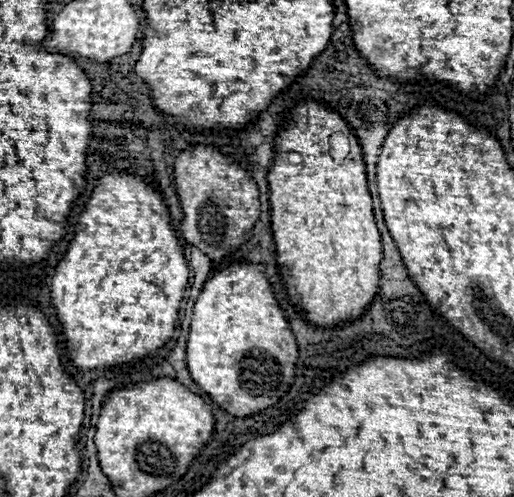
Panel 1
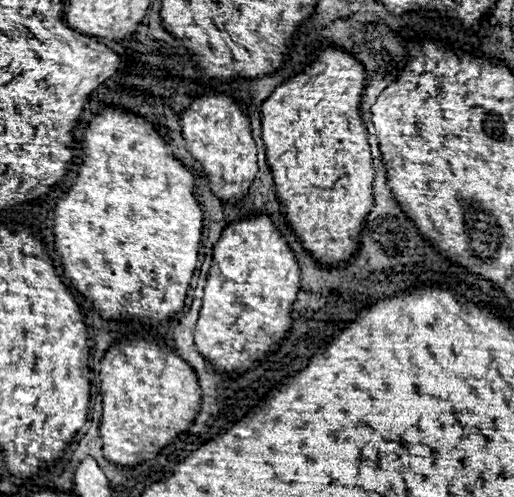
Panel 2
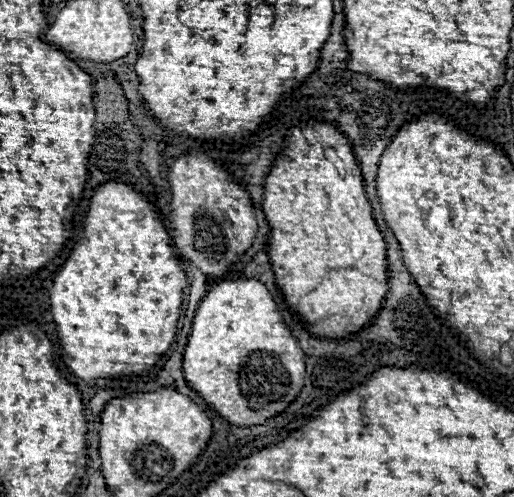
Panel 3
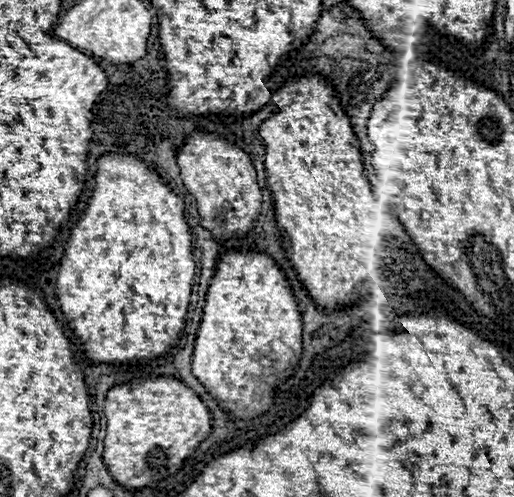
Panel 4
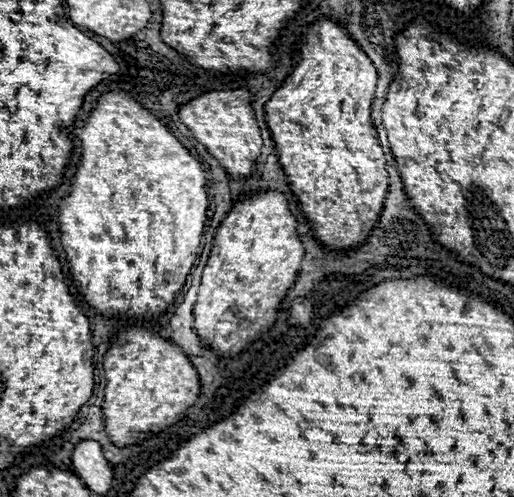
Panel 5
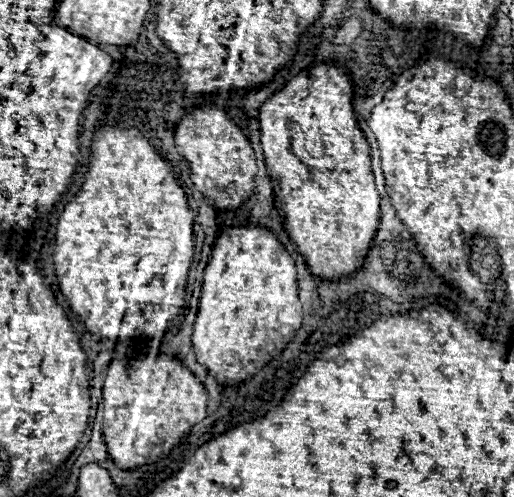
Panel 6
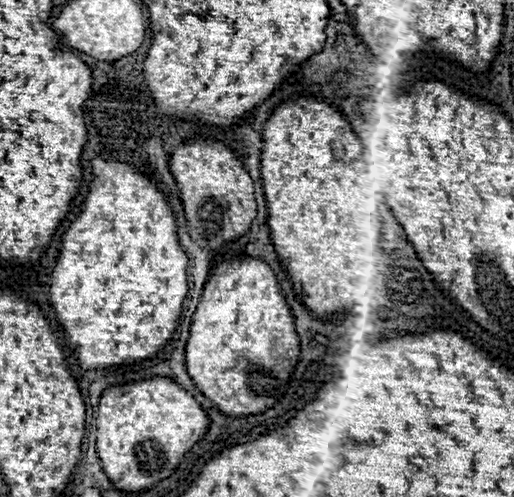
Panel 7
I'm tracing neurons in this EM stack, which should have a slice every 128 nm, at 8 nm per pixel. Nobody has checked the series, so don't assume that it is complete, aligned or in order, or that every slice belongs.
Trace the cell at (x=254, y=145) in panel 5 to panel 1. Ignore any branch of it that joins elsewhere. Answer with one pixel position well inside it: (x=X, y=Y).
(x=221, y=202)

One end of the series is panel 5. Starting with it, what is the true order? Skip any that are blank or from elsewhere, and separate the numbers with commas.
5, 2, 6, 4, 7, 1, 3

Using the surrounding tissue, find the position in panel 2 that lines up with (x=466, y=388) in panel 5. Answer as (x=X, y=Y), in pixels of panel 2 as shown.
(x=467, y=385)

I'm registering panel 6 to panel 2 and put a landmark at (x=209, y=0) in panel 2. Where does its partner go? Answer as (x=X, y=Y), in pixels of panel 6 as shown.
(x=209, y=9)

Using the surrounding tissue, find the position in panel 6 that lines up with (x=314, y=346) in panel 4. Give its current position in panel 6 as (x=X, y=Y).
(x=310, y=333)

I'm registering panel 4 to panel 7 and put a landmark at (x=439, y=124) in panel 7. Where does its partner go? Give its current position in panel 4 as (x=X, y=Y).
(x=433, y=117)

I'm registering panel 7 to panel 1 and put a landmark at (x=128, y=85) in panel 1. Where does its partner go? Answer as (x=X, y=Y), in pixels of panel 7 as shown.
(x=127, y=91)

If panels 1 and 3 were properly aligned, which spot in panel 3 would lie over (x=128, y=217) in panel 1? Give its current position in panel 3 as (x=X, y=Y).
(x=127, y=217)

